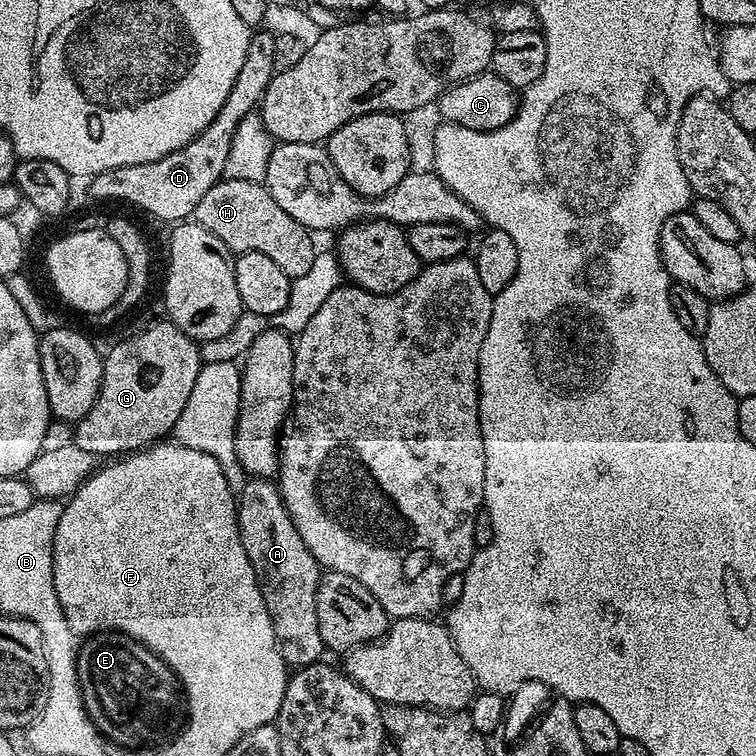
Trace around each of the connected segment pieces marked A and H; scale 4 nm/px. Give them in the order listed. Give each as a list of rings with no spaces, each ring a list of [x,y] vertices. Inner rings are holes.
[[[268,478],[245,479],[238,493],[236,517],[242,546],[260,584],[274,626],[276,645],[285,665],[297,669],[317,663],[323,657],[320,655],[326,652],[322,634],[318,634],[316,605],[322,569],[314,554],[310,554],[306,542],[302,542],[302,534],[298,534],[286,510],[279,487]]]
[[[221,178],[206,190],[194,213],[195,223],[201,224],[214,238],[218,238],[233,254],[257,252],[266,254],[290,278],[306,274],[318,251],[313,233],[302,227],[274,198],[270,198],[263,183]]]

